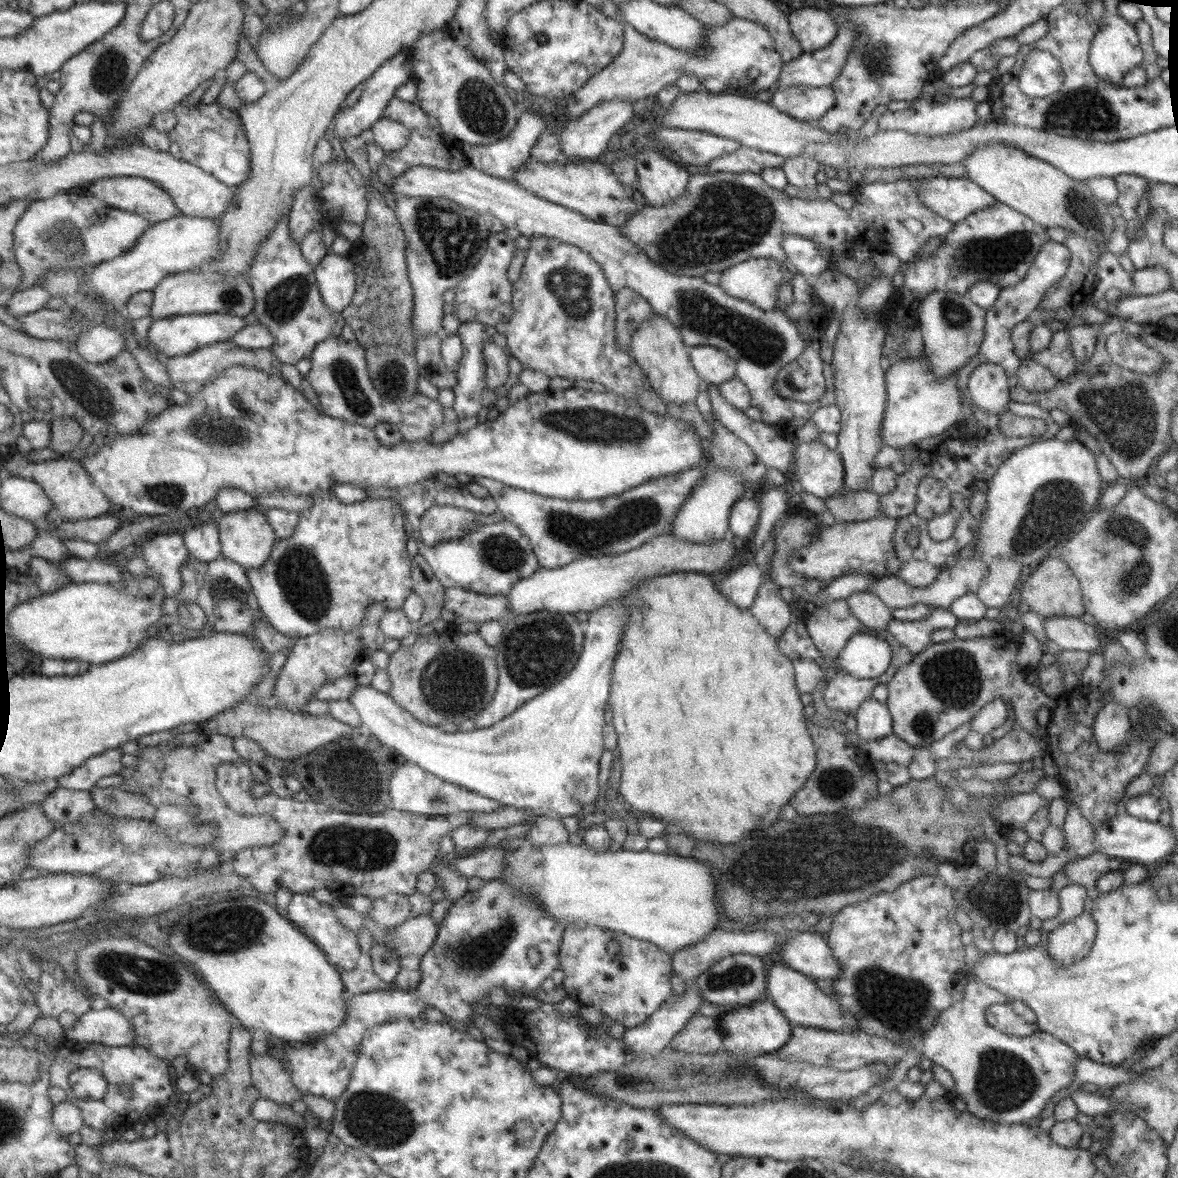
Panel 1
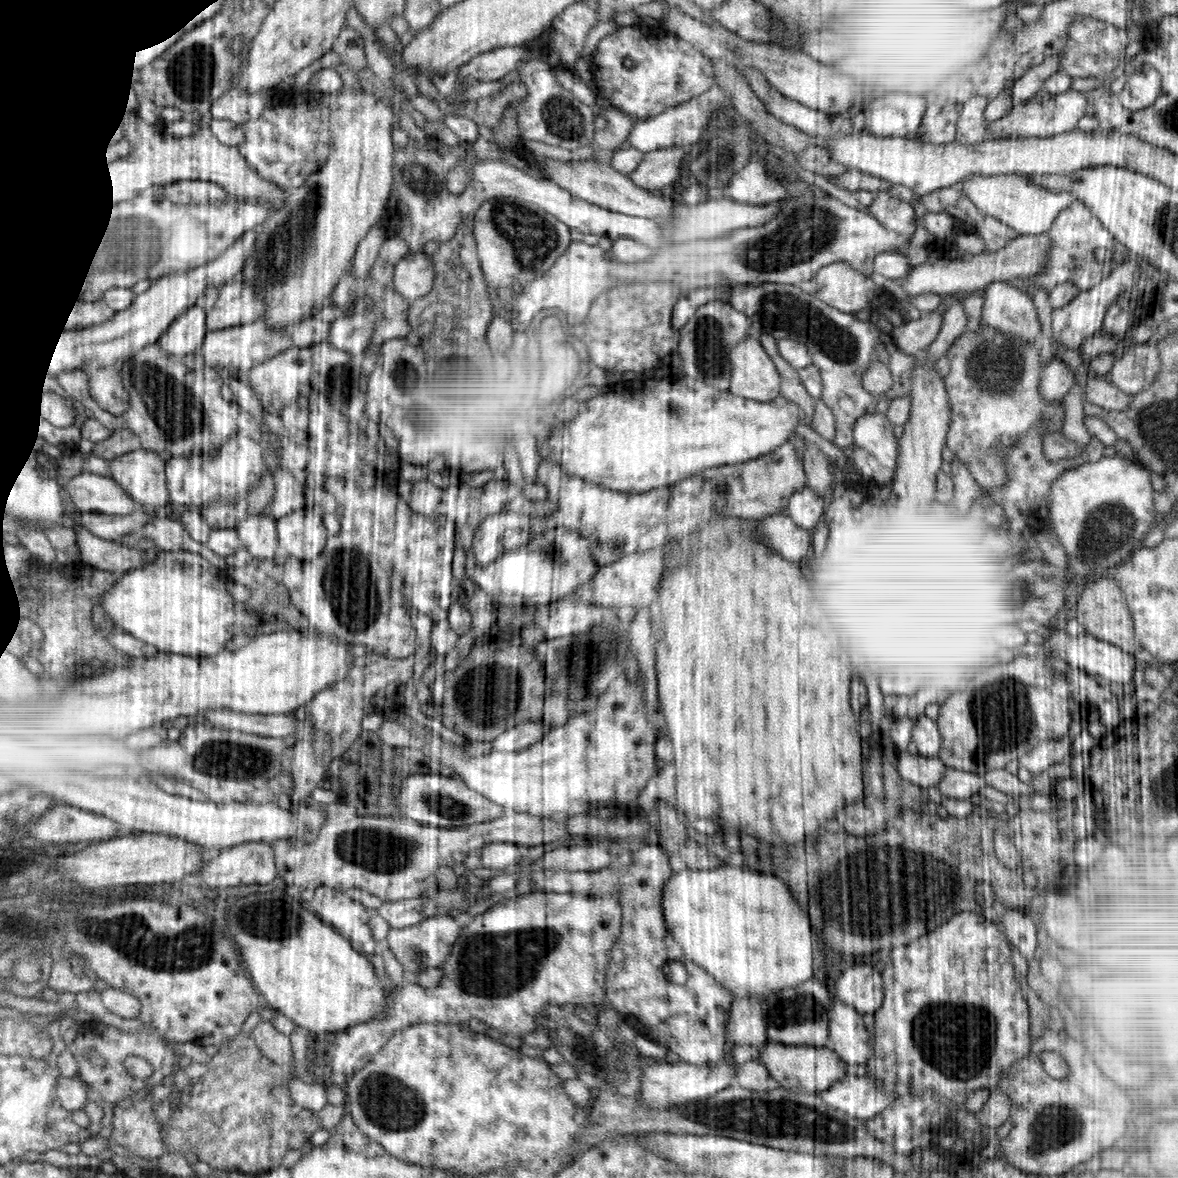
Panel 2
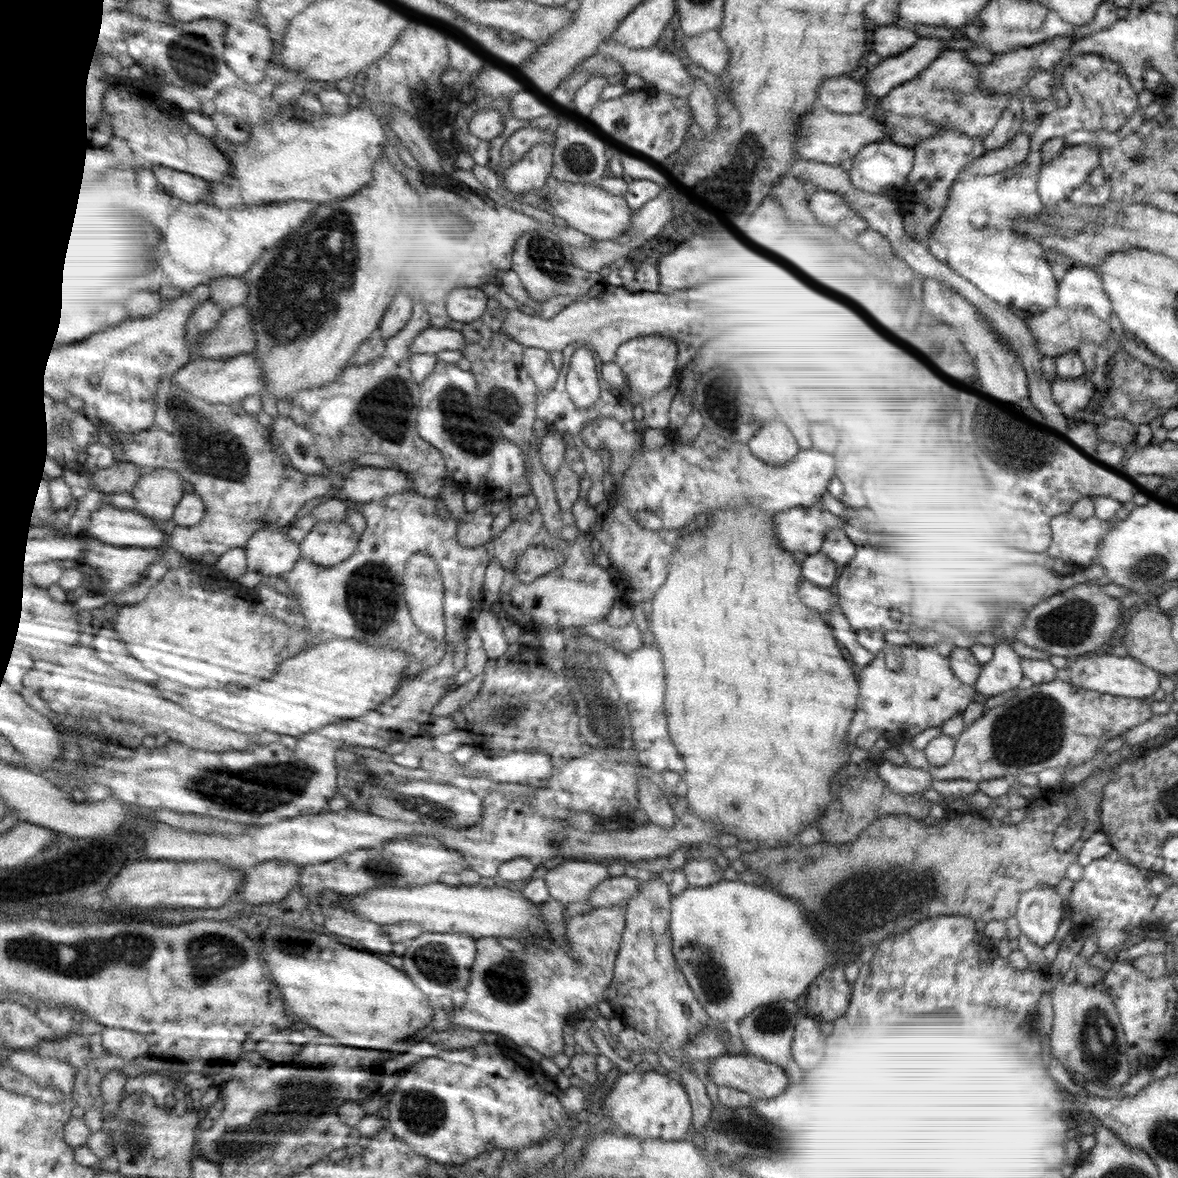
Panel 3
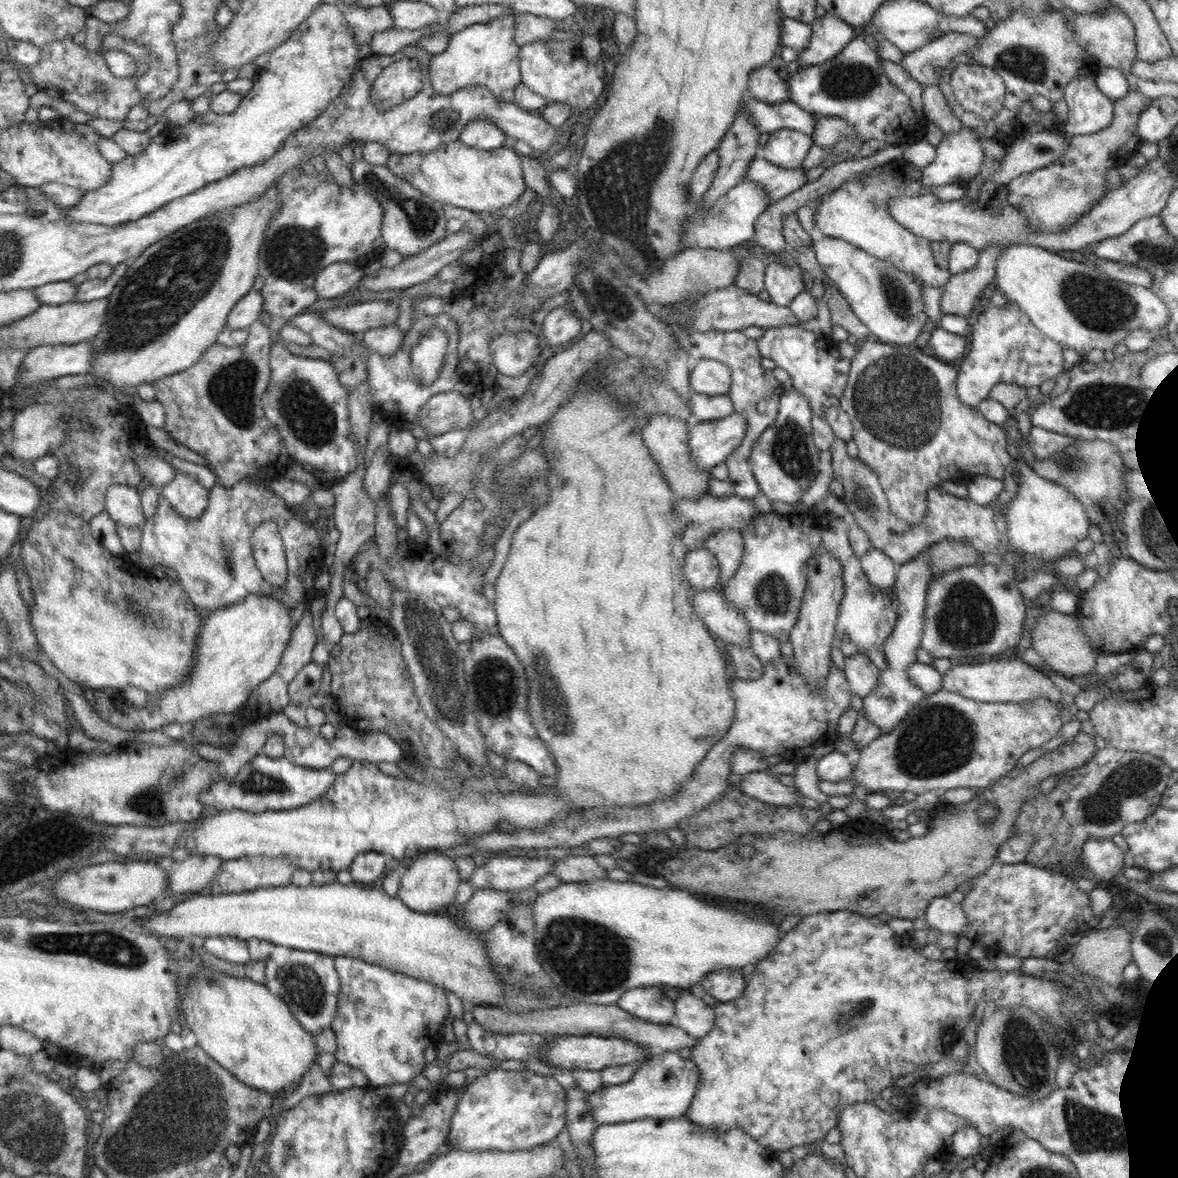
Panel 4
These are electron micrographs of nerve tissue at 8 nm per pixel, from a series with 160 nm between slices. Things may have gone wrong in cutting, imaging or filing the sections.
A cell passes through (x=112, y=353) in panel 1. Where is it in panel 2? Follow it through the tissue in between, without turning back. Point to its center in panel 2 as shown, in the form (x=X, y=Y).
(x=185, y=336)

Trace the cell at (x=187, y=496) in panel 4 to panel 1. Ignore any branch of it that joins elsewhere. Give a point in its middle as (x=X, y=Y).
(x=247, y=536)

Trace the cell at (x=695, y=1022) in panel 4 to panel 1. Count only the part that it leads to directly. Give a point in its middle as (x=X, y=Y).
(x=802, y=1003)

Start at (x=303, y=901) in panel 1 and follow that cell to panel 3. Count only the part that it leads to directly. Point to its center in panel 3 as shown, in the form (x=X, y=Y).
(x=353, y=929)

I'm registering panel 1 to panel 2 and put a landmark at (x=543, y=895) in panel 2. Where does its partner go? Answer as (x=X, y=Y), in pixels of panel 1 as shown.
(x=502, y=883)

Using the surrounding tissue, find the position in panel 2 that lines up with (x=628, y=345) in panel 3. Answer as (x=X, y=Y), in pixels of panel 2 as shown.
(x=599, y=306)

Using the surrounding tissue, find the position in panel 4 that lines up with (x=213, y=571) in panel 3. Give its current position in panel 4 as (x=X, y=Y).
(x=89, y=540)

